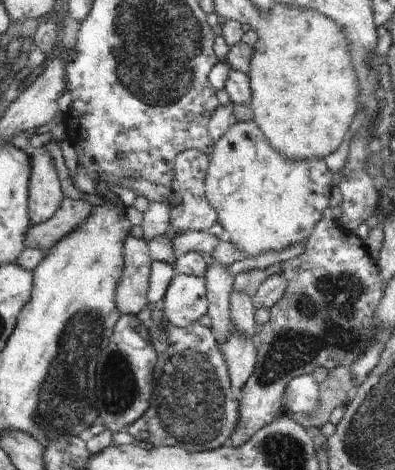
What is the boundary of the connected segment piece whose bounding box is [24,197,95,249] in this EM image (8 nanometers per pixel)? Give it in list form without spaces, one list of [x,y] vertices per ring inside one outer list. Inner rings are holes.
[[[64,197],[54,216],[43,223],[31,225],[25,236],[24,246],[33,249],[48,249],[63,236],[70,234],[86,217],[94,205]]]

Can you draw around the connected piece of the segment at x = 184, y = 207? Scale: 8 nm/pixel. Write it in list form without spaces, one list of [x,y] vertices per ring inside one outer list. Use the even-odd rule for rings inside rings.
[[[190,149],[181,152],[175,158],[174,178],[172,179],[169,198],[169,215],[171,224],[181,231],[204,231],[219,222],[217,212],[208,202],[205,191],[205,178],[209,158],[199,150]]]

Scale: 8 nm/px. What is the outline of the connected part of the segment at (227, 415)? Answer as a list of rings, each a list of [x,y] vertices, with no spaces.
[[[165,316],[160,324],[151,319],[146,326],[153,349],[157,352],[157,366],[152,375],[152,398],[149,409],[136,422],[128,425],[124,432],[154,447],[177,446],[191,453],[213,451],[228,444],[239,419],[239,400],[237,391],[231,386],[228,367],[214,332],[198,321],[178,328]]]

